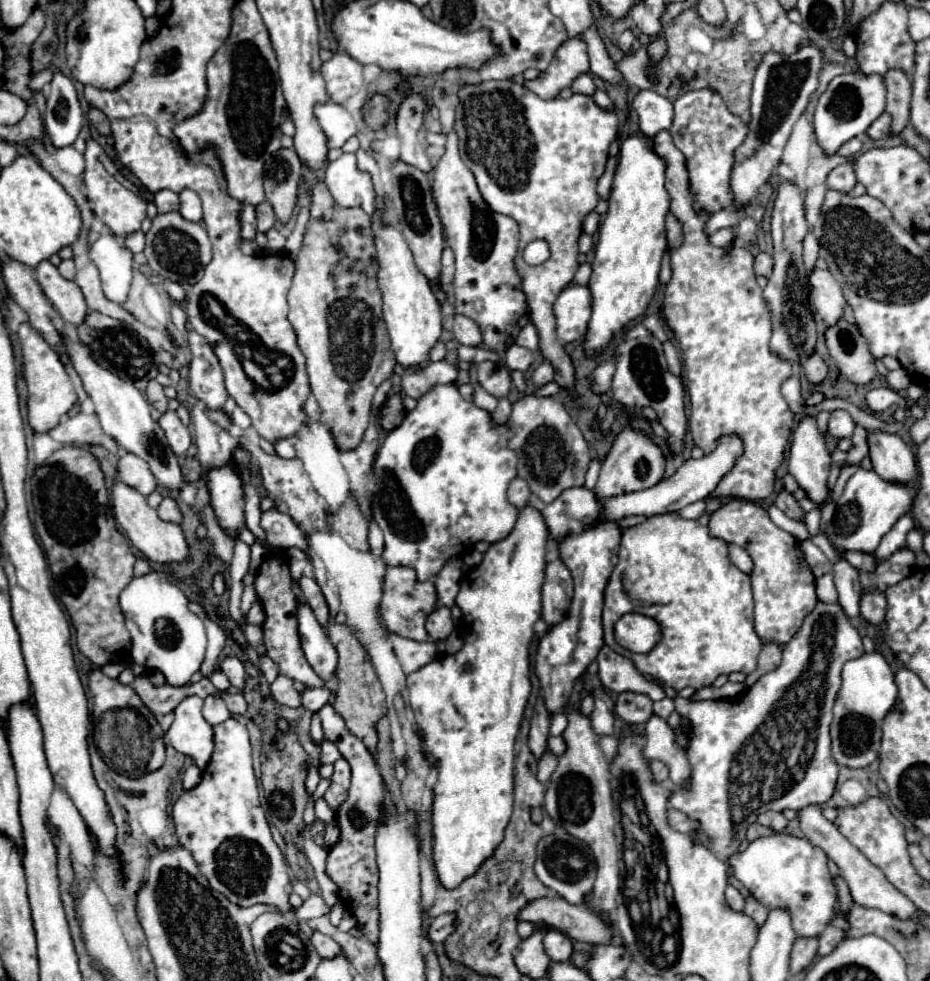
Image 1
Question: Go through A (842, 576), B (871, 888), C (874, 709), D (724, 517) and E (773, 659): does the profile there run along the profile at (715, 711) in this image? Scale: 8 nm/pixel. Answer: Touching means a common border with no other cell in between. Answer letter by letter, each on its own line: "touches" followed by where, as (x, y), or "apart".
A: touches (844, 612)
B: touches (810, 804)
C: touches (834, 705)
D: touches (801, 624)
E: touches (768, 672)

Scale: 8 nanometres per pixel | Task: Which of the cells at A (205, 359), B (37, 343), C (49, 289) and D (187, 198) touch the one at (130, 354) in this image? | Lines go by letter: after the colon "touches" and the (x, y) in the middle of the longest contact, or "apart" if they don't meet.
A: apart
B: apart
C: touches (83, 320)
D: apart

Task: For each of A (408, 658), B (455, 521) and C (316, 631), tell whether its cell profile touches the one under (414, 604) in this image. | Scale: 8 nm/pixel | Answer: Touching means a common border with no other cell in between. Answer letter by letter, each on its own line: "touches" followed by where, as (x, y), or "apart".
A: touches (409, 638)
B: touches (413, 571)
C: apart

